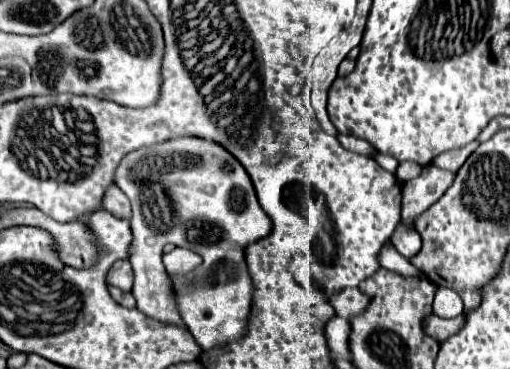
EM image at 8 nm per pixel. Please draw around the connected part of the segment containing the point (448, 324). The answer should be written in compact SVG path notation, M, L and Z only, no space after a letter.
M459 314L457 318L449 318L449 320L443 320L443 318L437 318L437 316L429 316L425 322L423 322L423 328L429 336L437 338L439 342L445 342L445 338L449 338L451 334L457 334L457 330L461 330L461 326L465 324L465 314Z

